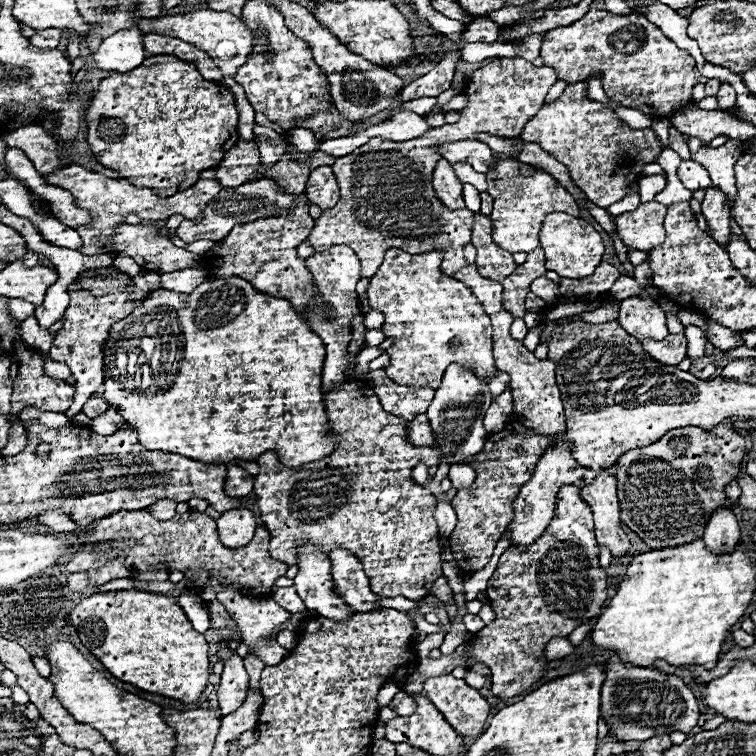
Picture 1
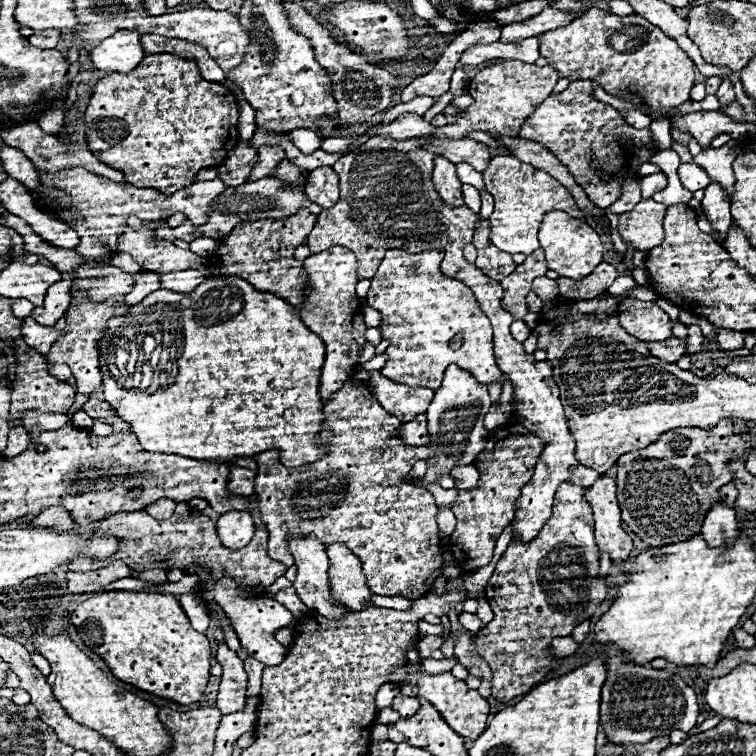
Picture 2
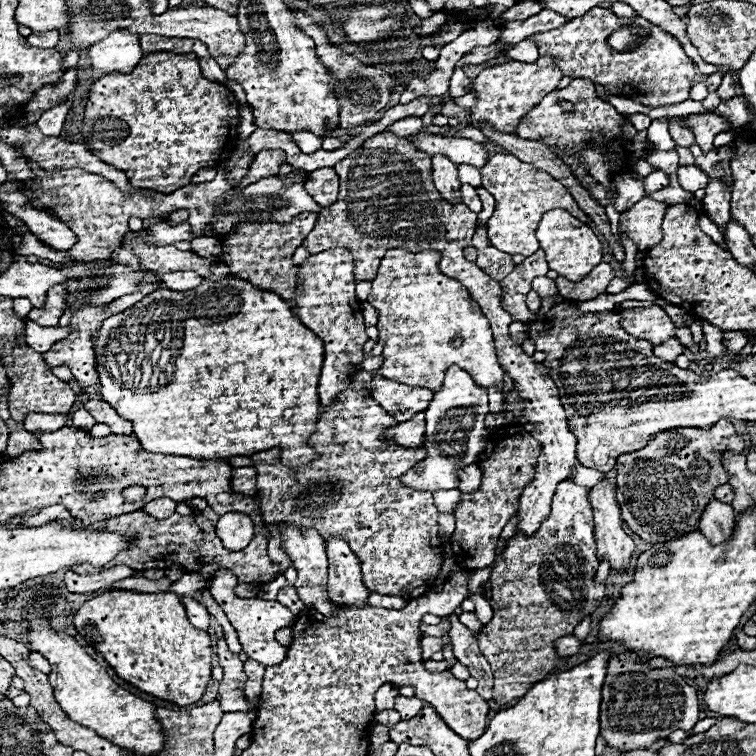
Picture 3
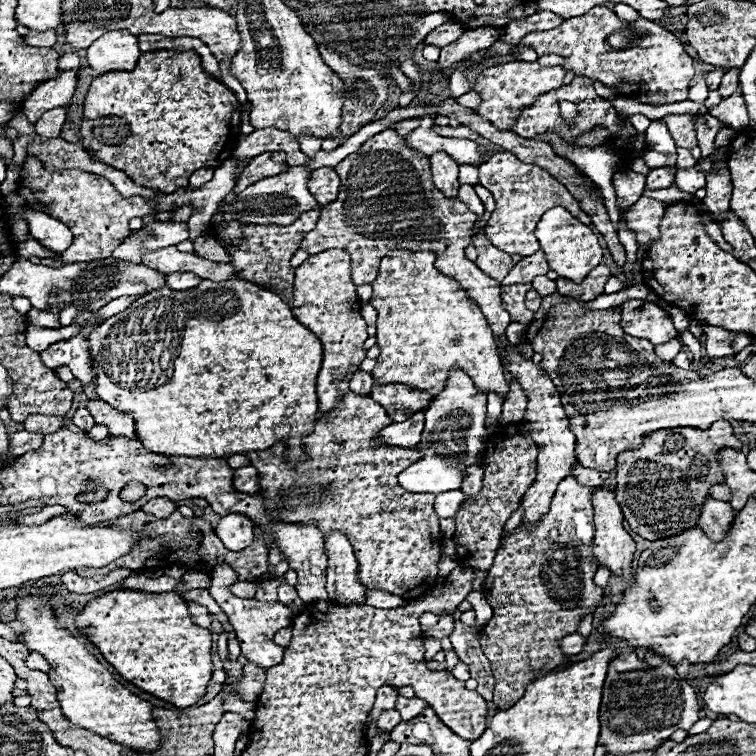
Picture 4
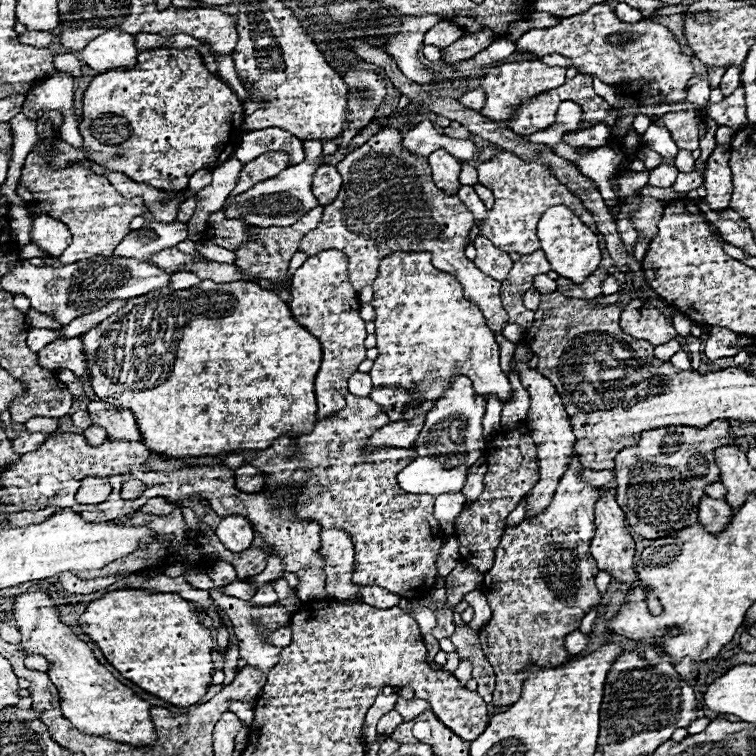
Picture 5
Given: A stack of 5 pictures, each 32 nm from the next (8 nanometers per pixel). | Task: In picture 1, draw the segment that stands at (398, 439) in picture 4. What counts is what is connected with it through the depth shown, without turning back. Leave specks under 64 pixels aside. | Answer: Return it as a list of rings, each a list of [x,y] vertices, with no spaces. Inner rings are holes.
[[[420,414],[410,422],[408,440],[410,440],[410,444],[416,444],[416,446],[432,446],[436,442],[436,436],[432,432],[432,426],[430,426],[426,414]]]

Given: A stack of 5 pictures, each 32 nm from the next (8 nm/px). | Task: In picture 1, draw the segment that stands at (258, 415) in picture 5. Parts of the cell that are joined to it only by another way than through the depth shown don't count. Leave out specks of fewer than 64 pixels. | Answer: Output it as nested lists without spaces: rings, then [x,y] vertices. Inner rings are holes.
[[[218,278],[218,280],[206,280],[200,284],[190,296],[176,294],[170,290],[160,288],[158,292],[152,292],[142,308],[134,310],[124,320],[118,320],[110,332],[110,340],[104,348],[104,398],[120,408],[120,414],[126,422],[132,422],[132,426],[138,432],[140,444],[148,450],[162,450],[162,452],[174,452],[182,454],[186,458],[206,462],[206,464],[230,464],[234,460],[256,460],[264,452],[276,452],[280,462],[288,468],[300,466],[312,460],[320,460],[328,456],[340,436],[334,434],[332,424],[328,420],[328,414],[324,410],[324,394],[322,394],[322,368],[324,368],[324,344],[322,340],[310,330],[306,320],[290,306],[288,300],[274,298],[268,294],[258,292],[250,282],[244,278]]]

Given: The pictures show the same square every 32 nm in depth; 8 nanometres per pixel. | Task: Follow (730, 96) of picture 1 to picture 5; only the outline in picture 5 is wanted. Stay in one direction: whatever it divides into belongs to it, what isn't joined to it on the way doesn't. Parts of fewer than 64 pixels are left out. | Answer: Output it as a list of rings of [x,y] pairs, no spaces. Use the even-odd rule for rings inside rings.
[[[732,66],[726,70],[726,74],[722,76],[722,82],[720,82],[720,90],[724,96],[730,96],[740,86],[740,72],[742,72],[740,66]]]

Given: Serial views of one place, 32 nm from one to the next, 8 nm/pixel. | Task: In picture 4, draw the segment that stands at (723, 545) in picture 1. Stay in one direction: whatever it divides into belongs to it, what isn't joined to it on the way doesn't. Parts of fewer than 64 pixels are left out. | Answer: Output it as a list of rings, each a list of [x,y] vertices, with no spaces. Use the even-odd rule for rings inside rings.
[[[714,498],[704,502],[698,526],[704,530],[706,536],[710,536],[712,540],[724,538],[732,526],[732,522],[734,522],[734,510],[728,502],[714,500]]]

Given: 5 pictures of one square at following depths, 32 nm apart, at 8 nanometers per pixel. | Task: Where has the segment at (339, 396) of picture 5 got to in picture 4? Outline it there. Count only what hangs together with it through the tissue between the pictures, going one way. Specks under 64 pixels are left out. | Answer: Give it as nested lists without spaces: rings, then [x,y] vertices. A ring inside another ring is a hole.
[[[330,248],[320,254],[310,256],[304,264],[296,268],[296,288],[292,300],[294,316],[310,328],[324,346],[324,360],[318,374],[318,402],[320,414],[328,408],[340,404],[340,396],[348,390],[348,380],[358,372],[360,362],[366,358],[362,348],[368,334],[366,322],[360,314],[360,300],[356,298],[356,288],[352,284],[352,258],[346,250]]]

